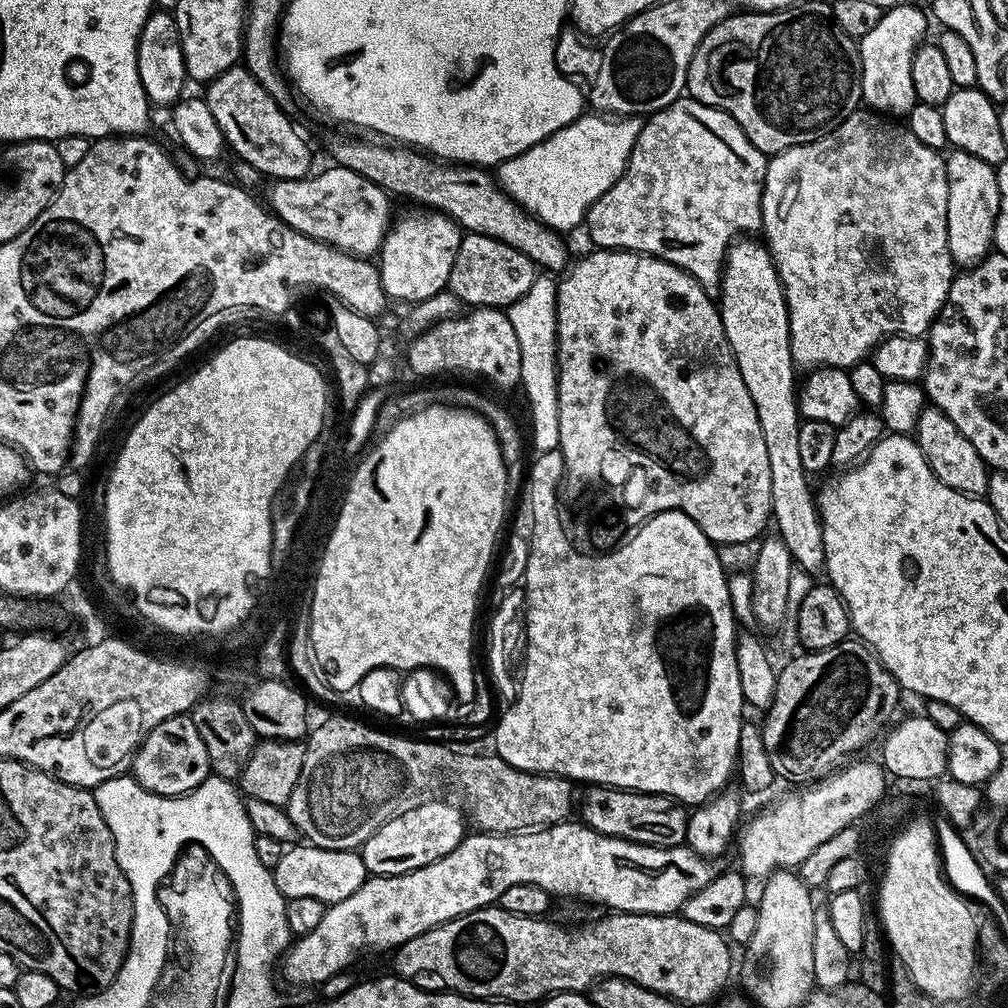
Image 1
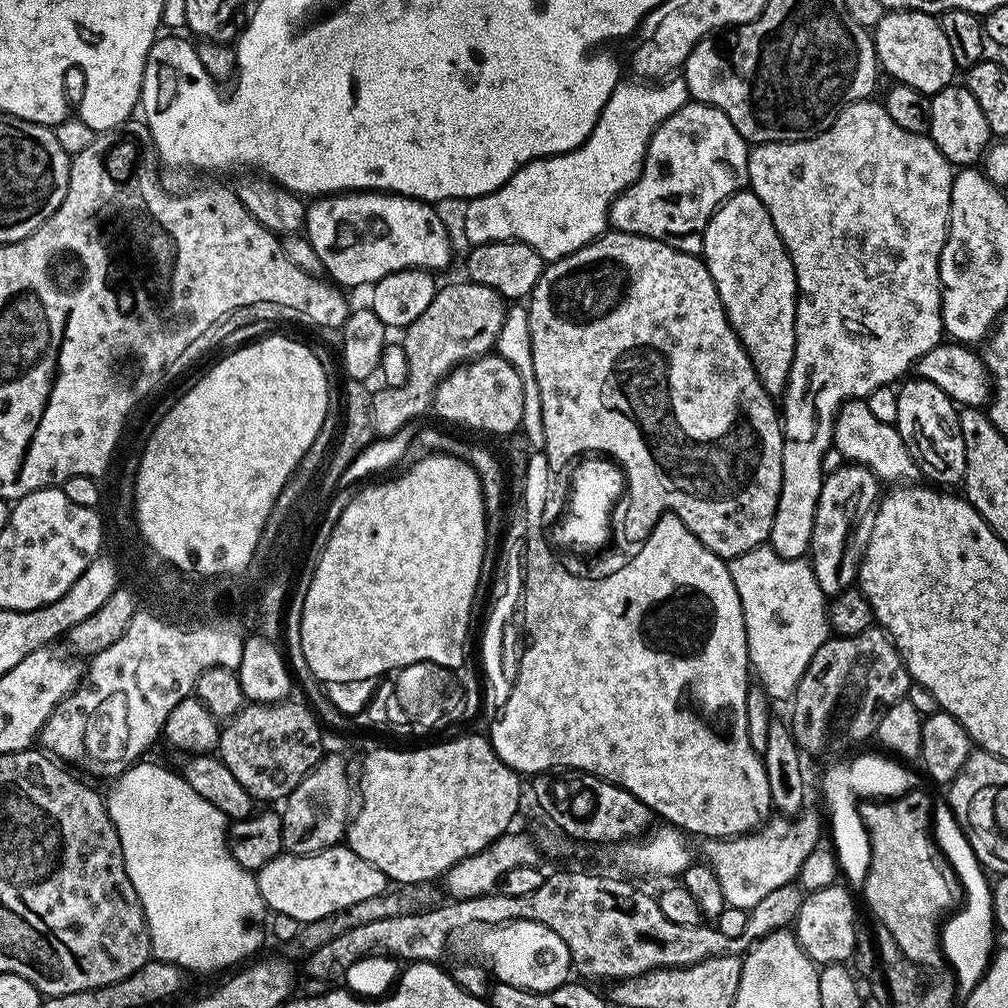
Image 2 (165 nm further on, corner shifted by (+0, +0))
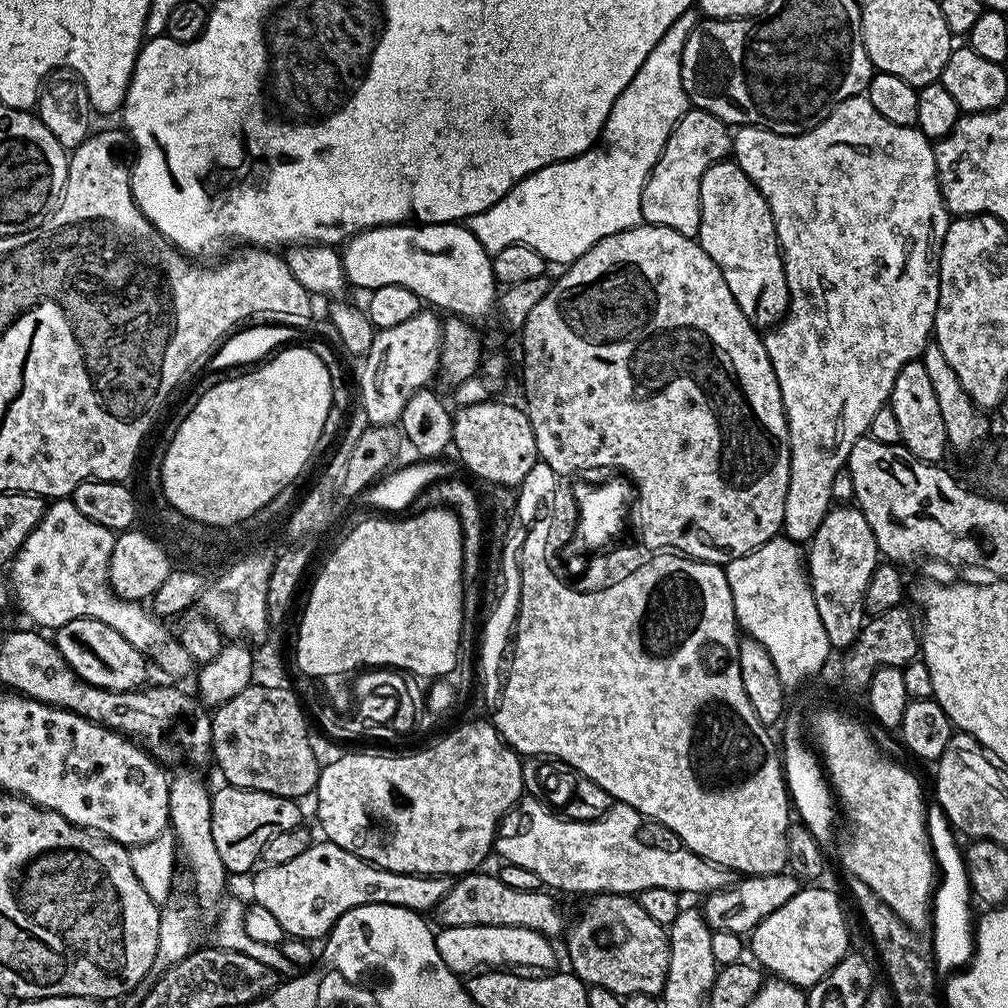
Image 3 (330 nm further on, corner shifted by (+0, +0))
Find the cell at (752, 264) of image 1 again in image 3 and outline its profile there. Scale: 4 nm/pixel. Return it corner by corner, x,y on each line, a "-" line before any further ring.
719,163
711,164
700,179
698,243
722,270
722,278
726,278
726,286
730,286
730,294
734,294
742,314
757,329
771,329
783,321
790,307
781,241
760,192
720,192
720,167

